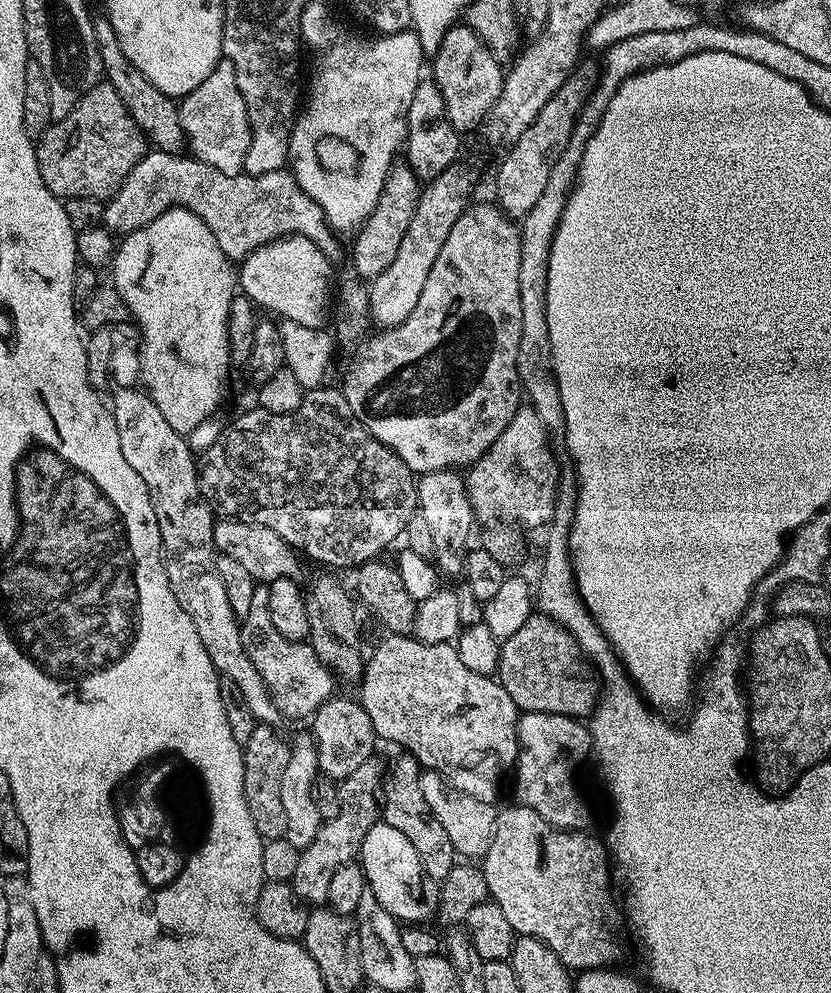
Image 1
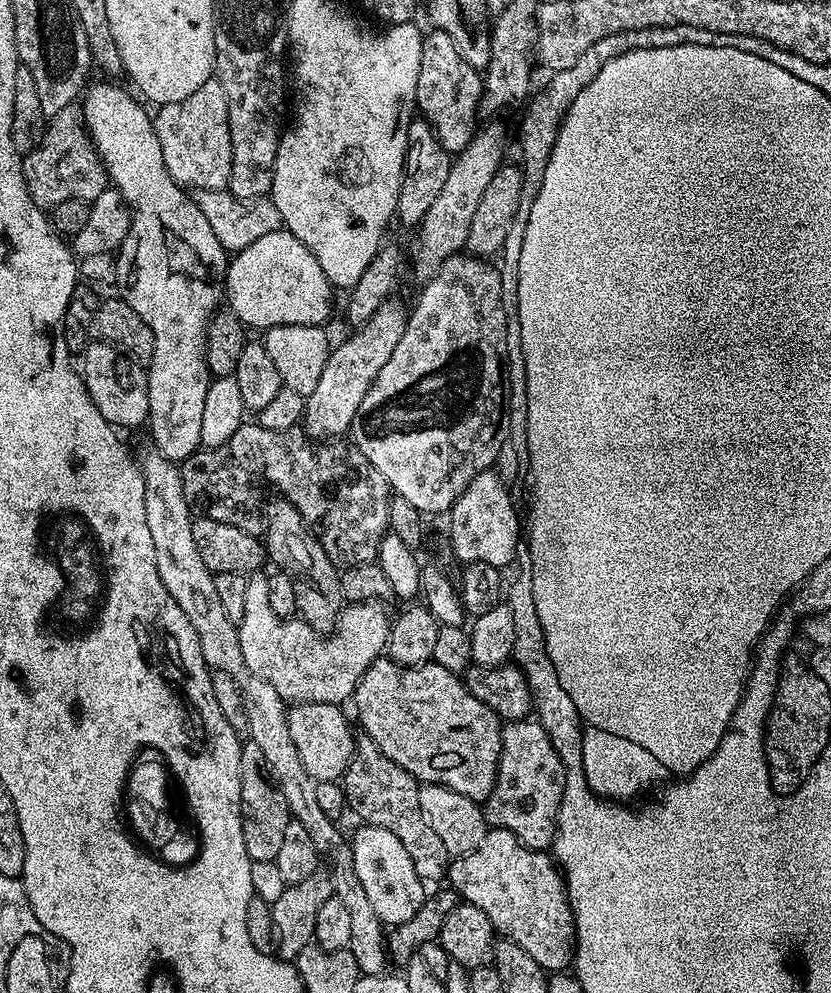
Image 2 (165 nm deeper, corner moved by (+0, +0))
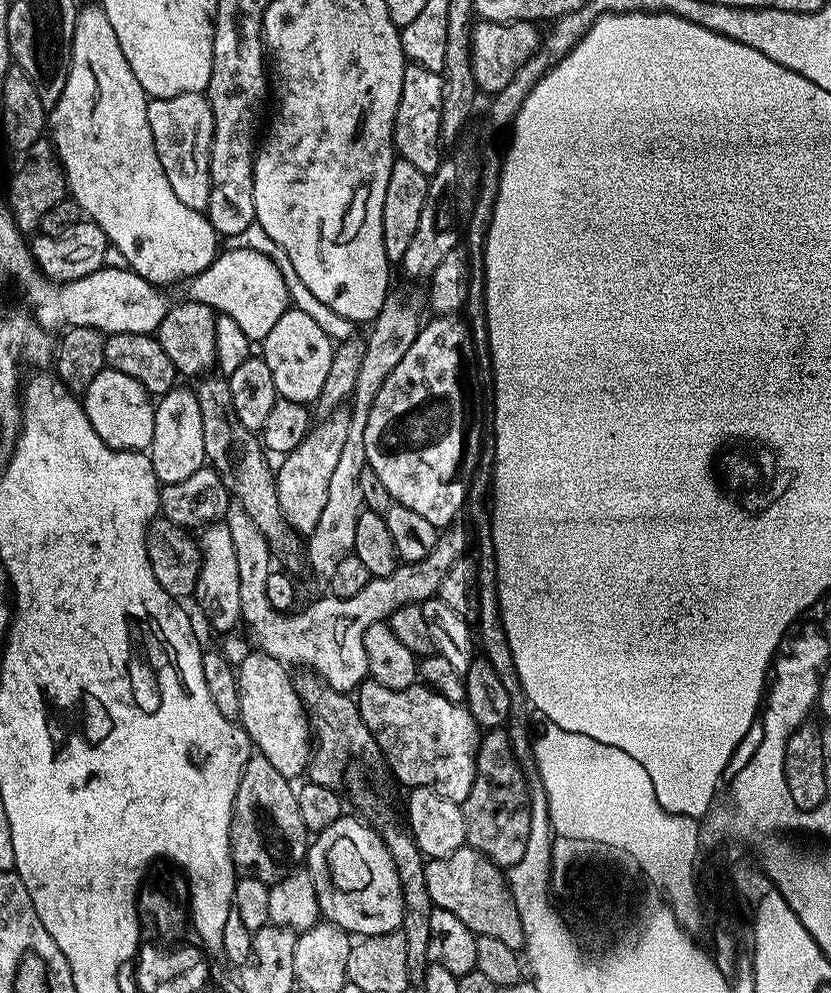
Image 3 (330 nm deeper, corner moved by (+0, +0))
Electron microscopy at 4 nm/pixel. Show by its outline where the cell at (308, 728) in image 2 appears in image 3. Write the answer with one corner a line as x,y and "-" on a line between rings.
259,650
238,664
236,681
240,687
240,727
246,730
255,751
271,762
282,774
282,778
295,781
308,770
312,755
314,733
310,727
309,713
305,712
300,695
296,693
293,677
289,669
270,654

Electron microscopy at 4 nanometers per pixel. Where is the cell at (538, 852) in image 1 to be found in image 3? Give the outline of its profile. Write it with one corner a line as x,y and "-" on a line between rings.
465,846
441,860
428,860
424,869
426,890
430,890
430,898
435,907
450,910
450,914
466,922
466,926
477,936
498,938
498,942
506,942
506,946
523,949
526,926
514,906
512,893
508,891
505,873
496,867
495,862
478,850

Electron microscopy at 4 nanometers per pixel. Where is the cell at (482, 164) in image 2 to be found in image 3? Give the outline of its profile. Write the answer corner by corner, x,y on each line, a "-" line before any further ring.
396,294
389,295
382,310
371,321
372,333
366,336
364,353
362,354
362,367
358,369
358,379
354,382
354,390
350,397
350,430
346,443
342,445
342,454
330,478
330,491
326,494
326,507
322,509
322,518
318,518
318,526
314,528
306,540
306,560
312,567
314,575
320,582
327,582
334,574
334,569
342,562
342,558
354,553
354,533
358,527
360,513
365,511
364,484
360,475
368,468
366,458
366,418
370,414
370,406
374,406
374,398
378,398
378,390
382,390
382,382
390,378
390,370
406,358
406,350
414,346
422,327
420,312
412,304
399,300

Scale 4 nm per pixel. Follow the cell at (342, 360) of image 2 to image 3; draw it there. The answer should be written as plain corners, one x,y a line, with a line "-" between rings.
337,410
330,416
323,417
320,425
309,431
308,437
293,452
287,453
284,460
275,469
278,504
282,506
282,514
286,522
298,534
311,534
318,526
318,518
322,518
322,509
326,507
326,494
330,491
330,478
342,454
342,445
346,443
350,422
349,413

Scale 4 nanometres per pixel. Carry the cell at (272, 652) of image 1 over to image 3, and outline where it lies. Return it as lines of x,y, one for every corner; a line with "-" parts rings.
237,502
230,504
224,512
224,523
230,530
238,559
240,619
243,627
248,627
249,638
256,643
253,645
259,651
280,660
285,666
300,664
296,666
303,666
307,671
321,676
329,688
349,694
355,693
368,676
364,645
366,630
370,630
372,624
387,621
392,612
404,604
421,605
424,601
433,599
439,593
447,571
457,559
465,555
464,547
470,544
470,536
462,529
453,527
437,539
434,550
430,550
426,558
413,564
401,563
385,576
373,576
360,593
354,594
354,598
325,594
309,608
285,614
270,606
270,598
266,598
267,579
274,566
265,535
244,507

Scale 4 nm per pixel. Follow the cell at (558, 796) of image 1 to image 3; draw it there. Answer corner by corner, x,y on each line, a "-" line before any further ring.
488,730
481,735
480,745
476,751
476,773
470,786
470,794
466,794
463,802
466,822
467,847
478,850
486,858
495,862
501,870
512,868
526,851
526,838
530,838
530,818
534,797
528,793
526,770
520,764
520,759
509,740
509,733
504,730

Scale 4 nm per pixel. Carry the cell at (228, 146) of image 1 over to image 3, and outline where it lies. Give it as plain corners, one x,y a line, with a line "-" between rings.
187,92
166,98
152,98
148,101
148,117
150,118
150,134
154,134
154,150
158,150
158,162
162,162
162,170
166,170
166,179
174,194
185,206
204,212
210,202
210,146
214,134
214,114
210,110
210,102
204,92

